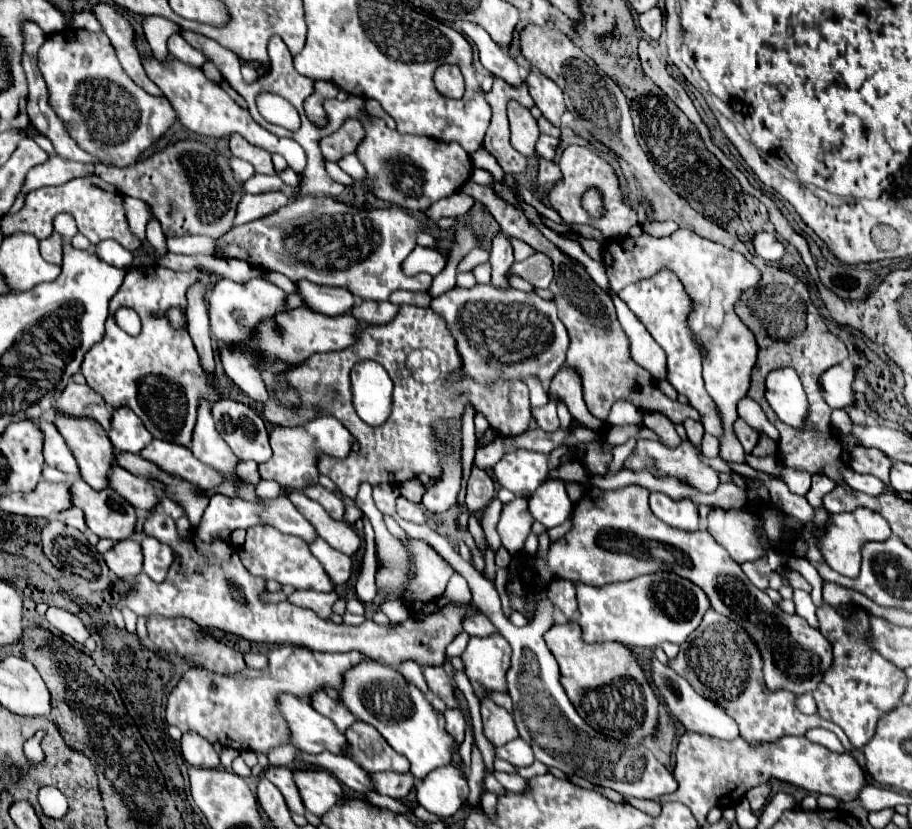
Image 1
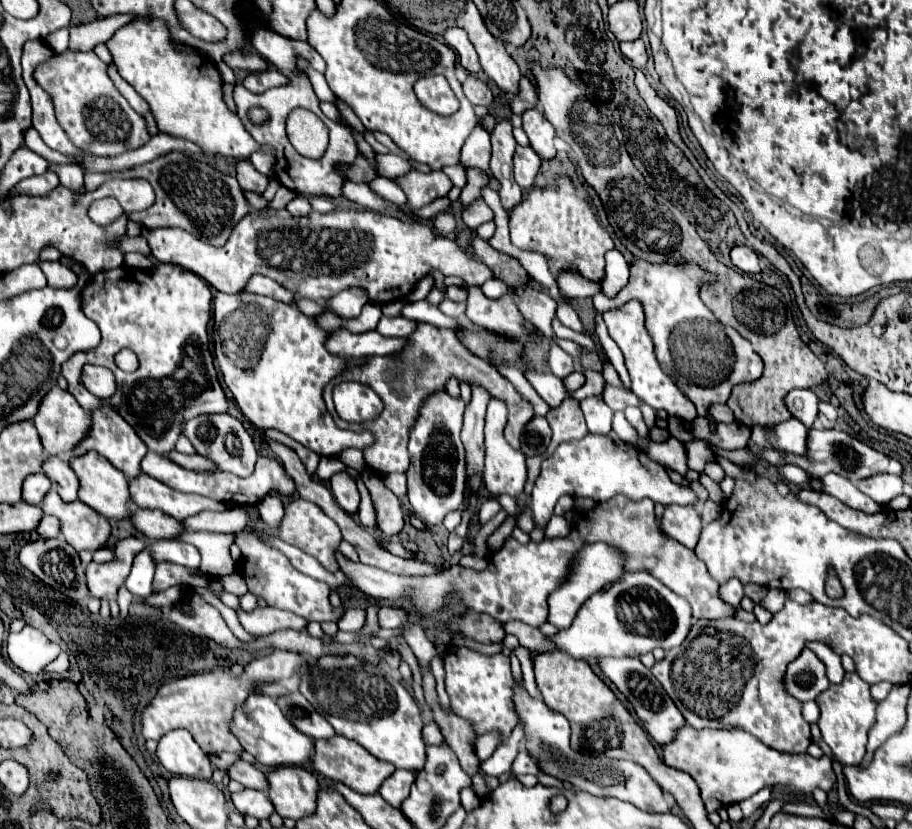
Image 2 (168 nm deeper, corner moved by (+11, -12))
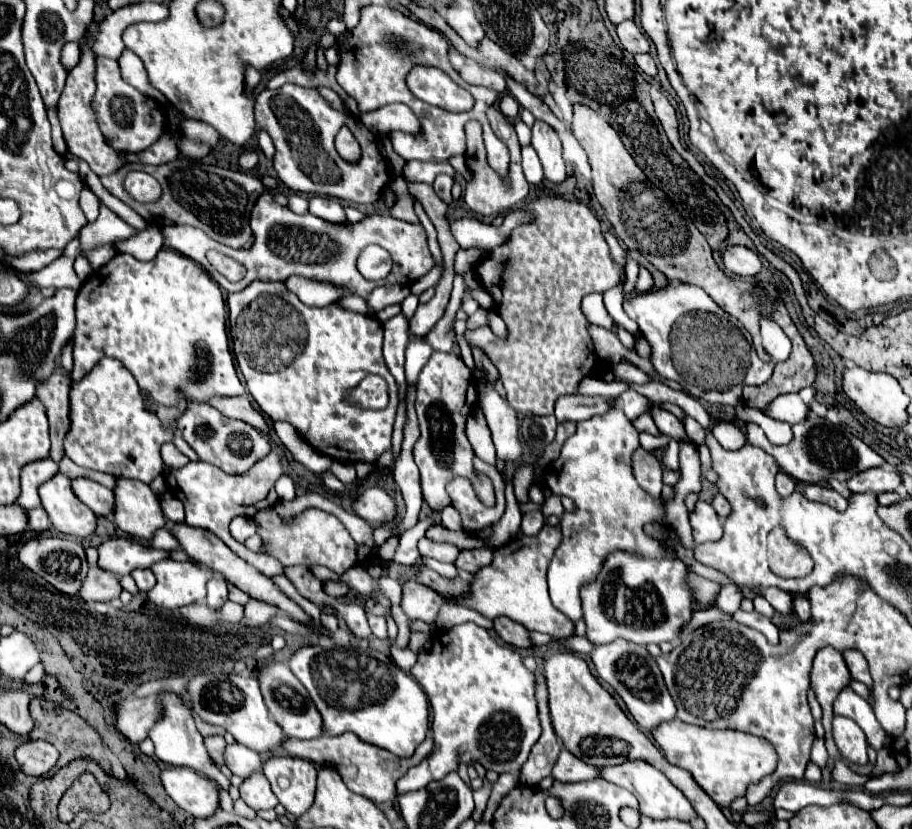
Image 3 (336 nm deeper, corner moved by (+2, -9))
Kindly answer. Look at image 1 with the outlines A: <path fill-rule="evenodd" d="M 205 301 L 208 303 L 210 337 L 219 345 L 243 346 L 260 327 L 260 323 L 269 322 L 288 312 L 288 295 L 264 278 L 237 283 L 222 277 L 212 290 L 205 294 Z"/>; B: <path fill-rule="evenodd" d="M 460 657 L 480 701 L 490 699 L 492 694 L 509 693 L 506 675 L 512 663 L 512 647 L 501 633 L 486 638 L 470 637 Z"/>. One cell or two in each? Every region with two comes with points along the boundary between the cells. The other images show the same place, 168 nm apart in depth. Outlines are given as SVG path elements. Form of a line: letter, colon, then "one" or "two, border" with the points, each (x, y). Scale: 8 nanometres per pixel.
A: one
B: one

